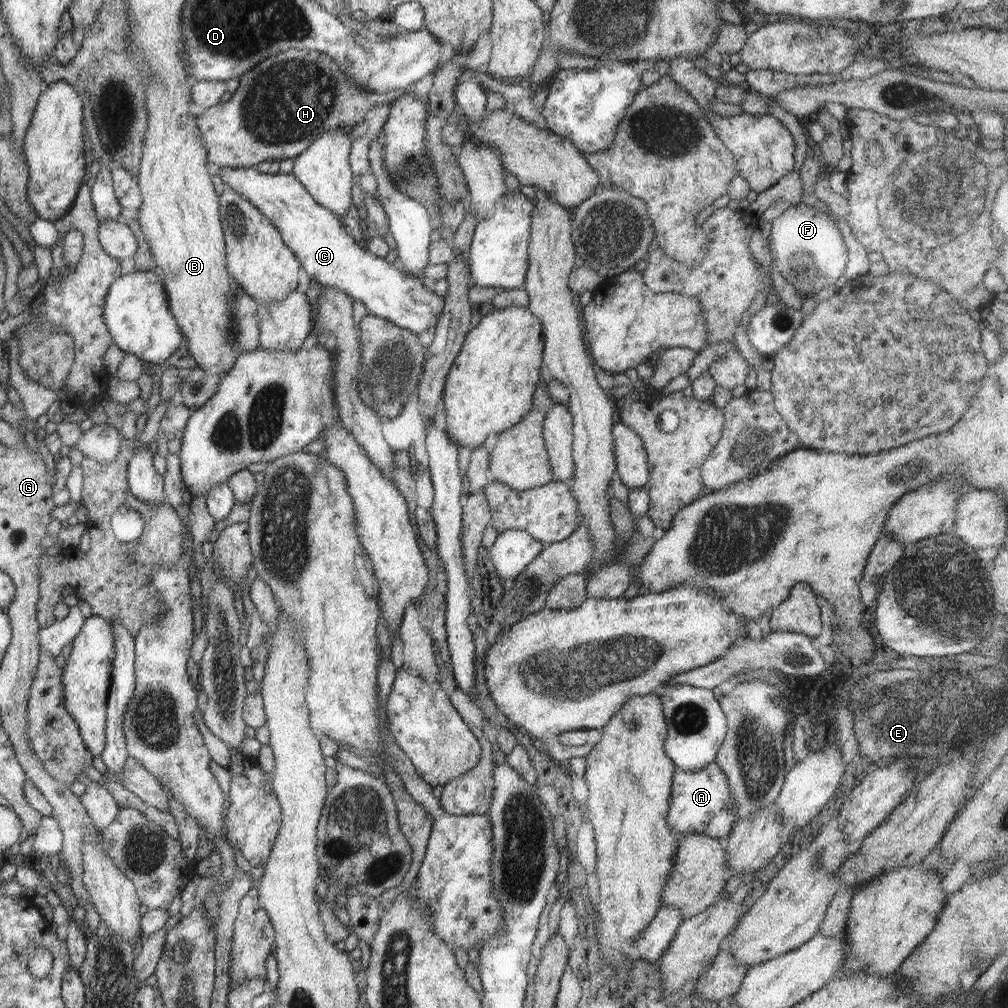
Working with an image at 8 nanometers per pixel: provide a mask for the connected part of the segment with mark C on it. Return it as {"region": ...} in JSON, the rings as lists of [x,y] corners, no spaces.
{"region":[[[216,167],[222,182],[251,202],[280,231],[284,245],[296,255],[304,270],[321,285],[343,290],[354,301],[362,301],[370,315],[421,334],[434,328],[443,313],[445,299],[424,286],[418,277],[403,273],[384,258],[369,252],[346,231],[340,218],[324,208],[293,176],[264,174],[250,168]]]}

